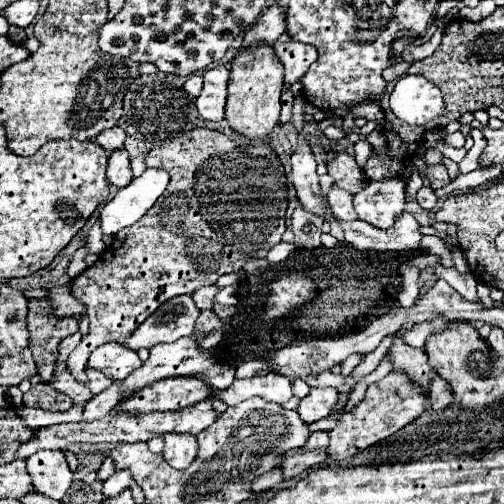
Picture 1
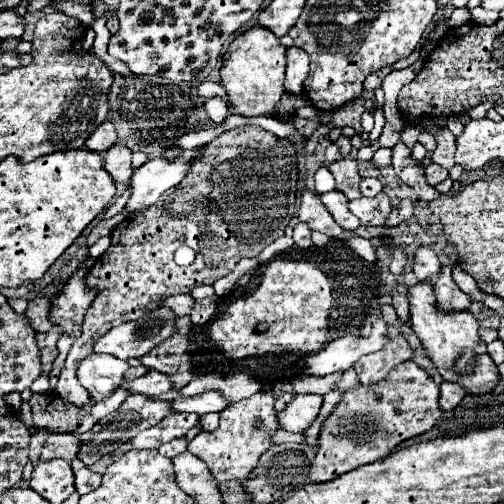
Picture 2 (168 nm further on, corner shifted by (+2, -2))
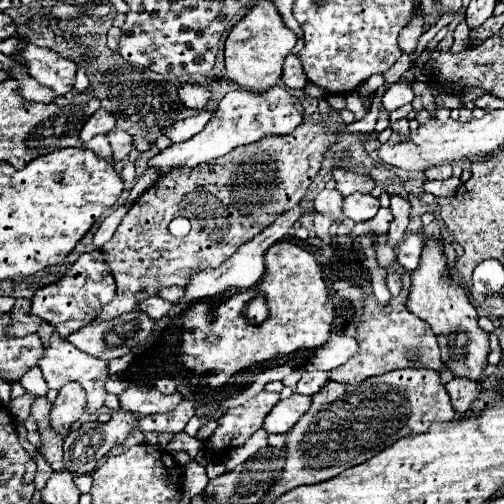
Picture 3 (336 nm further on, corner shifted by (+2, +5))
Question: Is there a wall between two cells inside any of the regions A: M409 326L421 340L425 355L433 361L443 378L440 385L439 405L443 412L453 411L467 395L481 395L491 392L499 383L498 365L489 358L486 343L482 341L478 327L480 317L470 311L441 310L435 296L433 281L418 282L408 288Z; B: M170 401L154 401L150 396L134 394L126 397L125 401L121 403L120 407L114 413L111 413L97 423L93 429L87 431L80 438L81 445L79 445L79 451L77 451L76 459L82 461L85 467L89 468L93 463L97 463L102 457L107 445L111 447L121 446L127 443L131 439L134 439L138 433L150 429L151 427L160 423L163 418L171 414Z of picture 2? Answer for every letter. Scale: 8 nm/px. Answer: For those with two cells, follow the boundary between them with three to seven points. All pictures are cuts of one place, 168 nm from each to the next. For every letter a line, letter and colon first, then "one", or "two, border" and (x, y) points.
A: two, border (444, 382), (446, 380), (459, 382), (468, 392)
B: one

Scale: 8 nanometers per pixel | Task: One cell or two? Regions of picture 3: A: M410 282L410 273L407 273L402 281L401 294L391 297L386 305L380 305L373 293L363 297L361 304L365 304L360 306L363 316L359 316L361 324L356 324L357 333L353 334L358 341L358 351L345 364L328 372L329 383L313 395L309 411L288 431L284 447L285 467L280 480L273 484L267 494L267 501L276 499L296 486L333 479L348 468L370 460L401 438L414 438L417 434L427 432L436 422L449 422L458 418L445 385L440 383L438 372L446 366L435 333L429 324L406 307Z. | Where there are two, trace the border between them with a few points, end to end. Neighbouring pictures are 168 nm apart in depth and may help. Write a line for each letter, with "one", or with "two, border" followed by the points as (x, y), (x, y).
A: two, border (438, 371), (426, 367), (404, 367), (373, 375), (359, 383), (330, 381)

